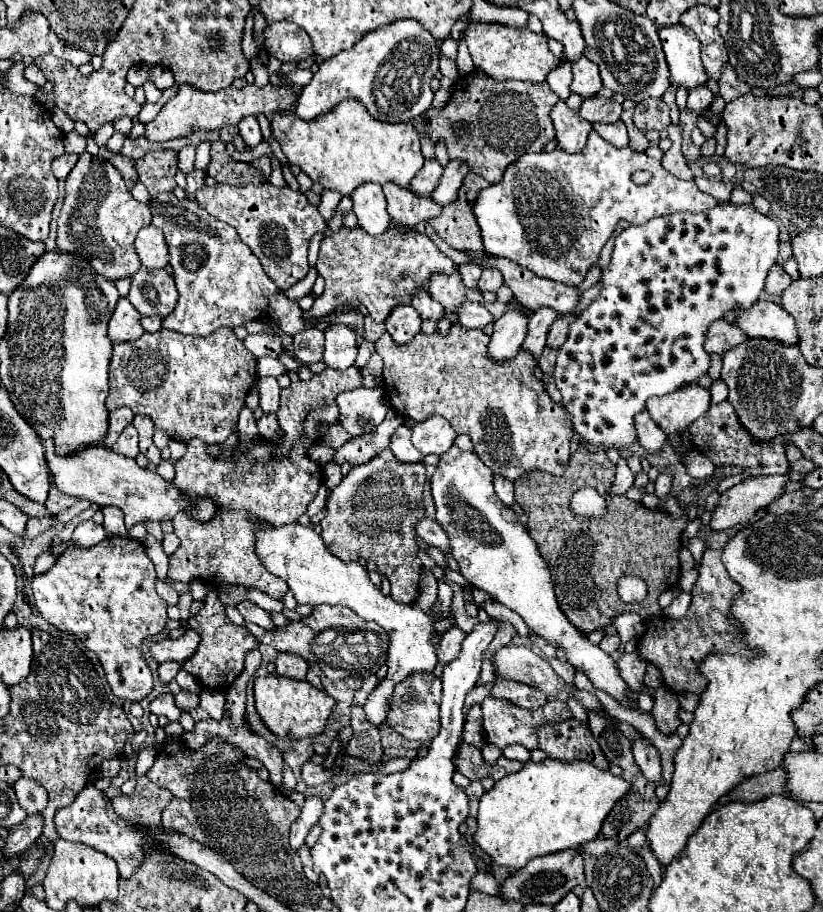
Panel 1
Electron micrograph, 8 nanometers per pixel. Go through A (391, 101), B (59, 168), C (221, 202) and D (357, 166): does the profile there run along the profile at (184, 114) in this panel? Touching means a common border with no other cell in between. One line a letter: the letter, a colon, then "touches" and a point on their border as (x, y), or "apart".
A: touches (296, 101)
B: apart
C: apart
D: touches (277, 110)

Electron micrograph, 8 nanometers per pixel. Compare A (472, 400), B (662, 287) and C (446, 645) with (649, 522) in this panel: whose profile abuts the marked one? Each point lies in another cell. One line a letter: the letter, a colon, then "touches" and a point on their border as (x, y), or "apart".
A: touches (546, 471)
B: touches (592, 451)
C: apart

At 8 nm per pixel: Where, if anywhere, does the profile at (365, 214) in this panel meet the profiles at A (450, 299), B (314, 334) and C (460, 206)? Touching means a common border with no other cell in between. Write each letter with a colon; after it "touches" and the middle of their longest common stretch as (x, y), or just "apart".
A: apart
B: apart
C: apart

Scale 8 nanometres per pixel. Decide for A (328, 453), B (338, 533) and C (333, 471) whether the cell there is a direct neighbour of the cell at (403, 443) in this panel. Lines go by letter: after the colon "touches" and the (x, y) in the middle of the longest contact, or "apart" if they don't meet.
A: apart
B: touches (400, 459)
C: apart

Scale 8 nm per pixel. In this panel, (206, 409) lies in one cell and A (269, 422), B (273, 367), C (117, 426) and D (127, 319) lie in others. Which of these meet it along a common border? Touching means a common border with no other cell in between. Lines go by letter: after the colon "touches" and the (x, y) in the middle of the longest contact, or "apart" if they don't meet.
A: apart
B: touches (255, 369)
C: touches (122, 407)
D: touches (130, 339)

